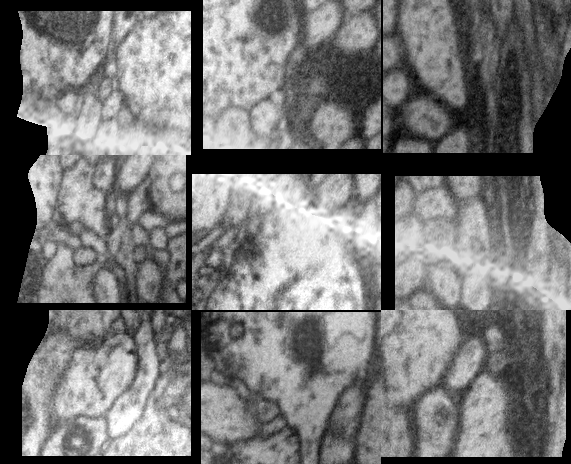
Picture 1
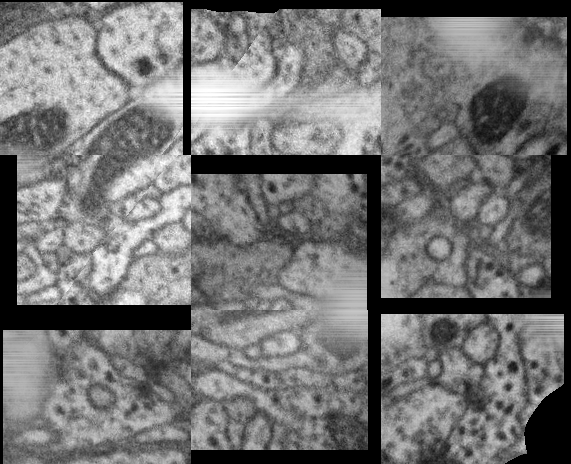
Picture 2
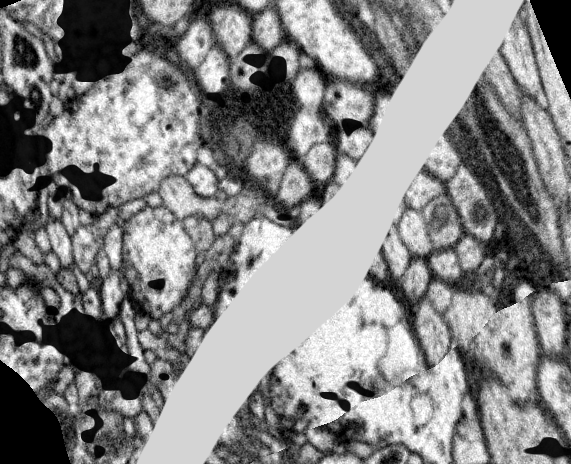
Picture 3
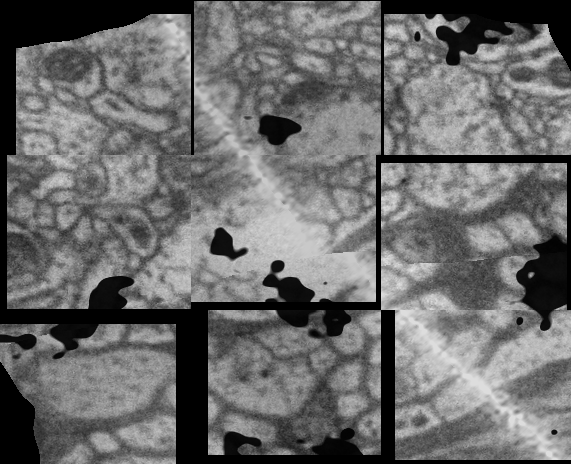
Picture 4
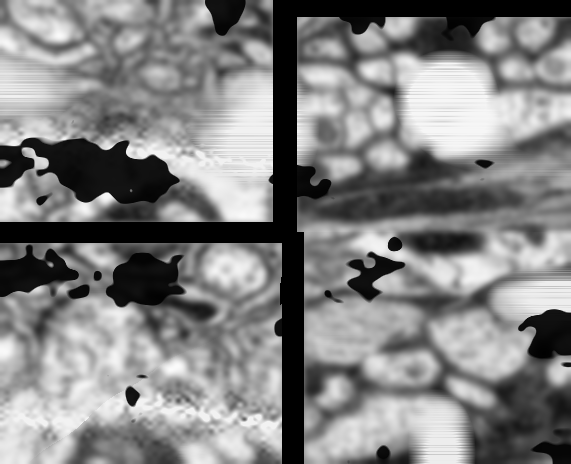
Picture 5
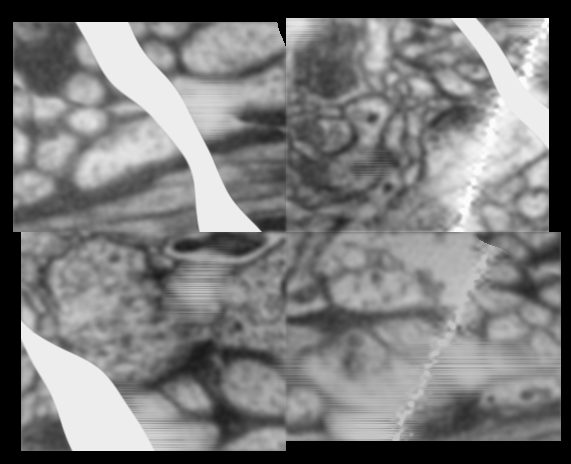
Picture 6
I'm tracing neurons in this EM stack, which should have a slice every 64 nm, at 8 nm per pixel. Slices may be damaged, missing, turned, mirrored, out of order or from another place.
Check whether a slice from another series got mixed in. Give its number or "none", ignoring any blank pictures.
2

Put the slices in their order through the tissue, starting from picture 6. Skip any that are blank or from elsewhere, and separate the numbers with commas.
6, 4, 3, 1, 5

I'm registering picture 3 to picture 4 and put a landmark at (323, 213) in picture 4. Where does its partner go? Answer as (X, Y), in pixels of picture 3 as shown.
(239, 234)

